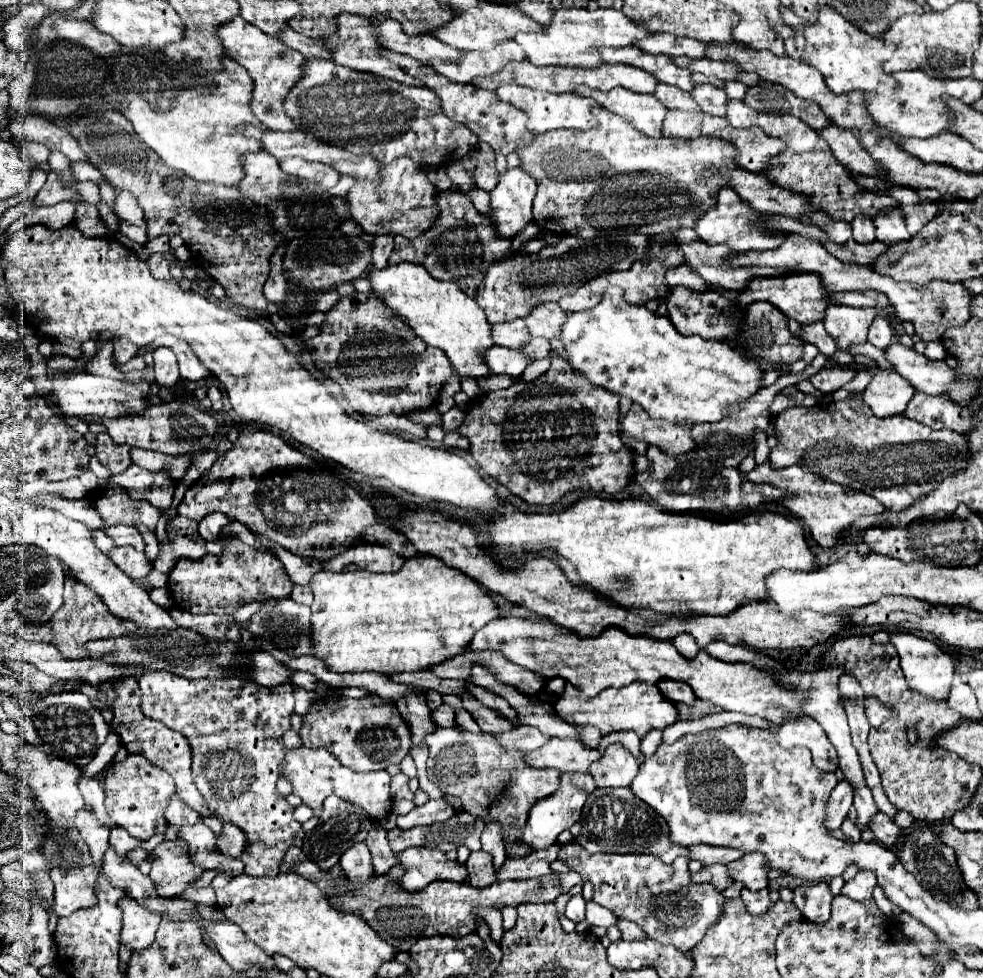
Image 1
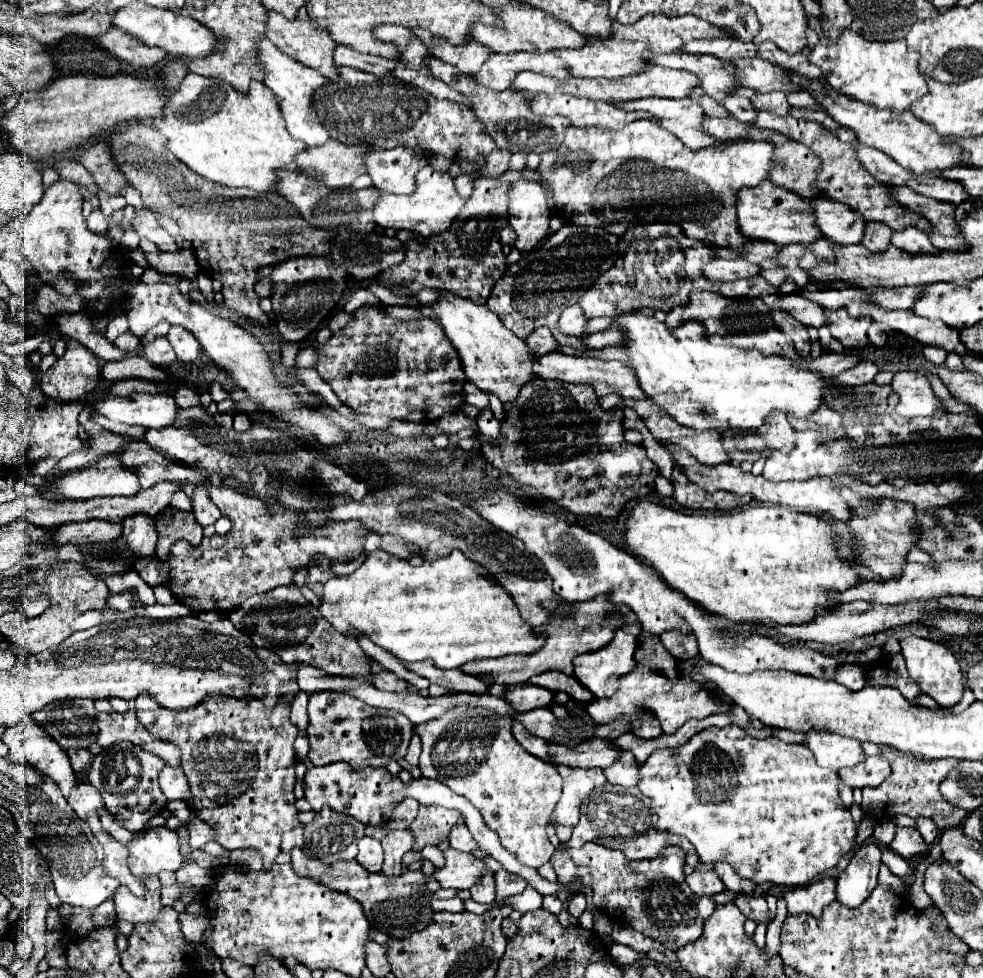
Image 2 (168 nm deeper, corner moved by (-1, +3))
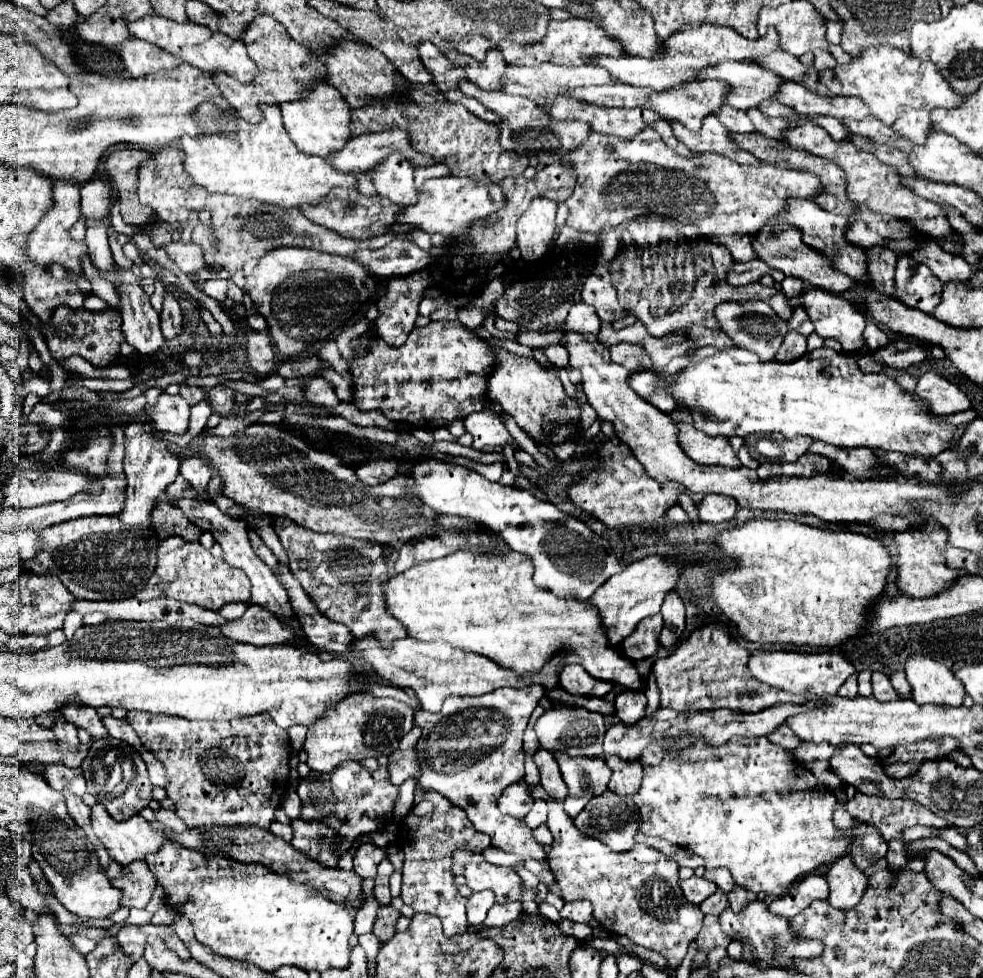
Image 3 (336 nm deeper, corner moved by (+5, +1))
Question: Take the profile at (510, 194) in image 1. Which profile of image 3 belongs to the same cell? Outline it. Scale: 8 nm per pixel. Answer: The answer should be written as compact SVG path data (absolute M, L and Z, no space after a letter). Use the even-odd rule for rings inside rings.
M534 199L530 209L518 219L518 247L522 259L538 261L544 257L556 235L558 203L550 199Z

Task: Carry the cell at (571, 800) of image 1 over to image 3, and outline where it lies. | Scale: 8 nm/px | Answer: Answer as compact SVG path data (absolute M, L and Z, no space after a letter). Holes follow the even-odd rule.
M554 753L564 783L568 785L568 797L564 799L564 811L574 819L586 803L602 795L610 781L610 767L604 763L604 759L590 759L590 757L570 757L564 753Z

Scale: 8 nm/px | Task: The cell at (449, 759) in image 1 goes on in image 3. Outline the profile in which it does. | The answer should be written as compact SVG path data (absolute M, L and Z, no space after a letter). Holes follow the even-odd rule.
M530 685L524 689L504 687L492 691L492 695L480 695L474 699L474 707L466 701L466 707L450 707L450 699L444 703L444 709L440 713L428 713L418 711L416 713L416 725L422 729L422 737L416 745L418 759L420 759L420 779L408 779L398 789L398 801L394 805L394 817L406 817L412 805L414 789L416 785L422 785L424 789L434 789L442 793L446 799L450 799L456 807L464 809L472 825L492 837L492 845L514 853L520 857L534 857L536 861L542 861L546 857L542 845L534 839L532 829L510 815L500 813L496 801L502 795L502 791L524 779L524 751L522 751L522 735L528 725L528 719L532 711L536 709L538 701L544 697L542 685ZM460 713L470 713L470 719L466 719L462 725Z

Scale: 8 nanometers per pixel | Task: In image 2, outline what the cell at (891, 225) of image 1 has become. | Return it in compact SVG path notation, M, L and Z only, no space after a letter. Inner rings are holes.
M906 227L902 231L894 231L892 245L908 253L938 253L938 249L930 243L928 235L918 227Z

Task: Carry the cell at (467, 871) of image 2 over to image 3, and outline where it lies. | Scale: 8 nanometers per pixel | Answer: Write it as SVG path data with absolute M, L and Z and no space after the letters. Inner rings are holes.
M470 863L464 871L466 885L472 891L492 889L496 893L496 903L520 901L522 897L522 879L510 867L496 867L490 863Z

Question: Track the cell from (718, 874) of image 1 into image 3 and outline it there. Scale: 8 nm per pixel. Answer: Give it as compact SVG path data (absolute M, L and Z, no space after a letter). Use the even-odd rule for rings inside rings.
M690 877L686 881L680 881L680 889L684 893L684 897L688 899L688 903L692 905L700 905L706 897L710 897L718 887L712 881L700 879L700 877Z

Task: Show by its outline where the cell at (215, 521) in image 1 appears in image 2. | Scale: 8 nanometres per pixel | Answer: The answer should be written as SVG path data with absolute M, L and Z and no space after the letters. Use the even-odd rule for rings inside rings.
M198 487L192 495L192 505L194 505L194 517L196 521L206 527L206 525L212 525L218 517L220 517L220 509L210 501L208 493L204 487Z

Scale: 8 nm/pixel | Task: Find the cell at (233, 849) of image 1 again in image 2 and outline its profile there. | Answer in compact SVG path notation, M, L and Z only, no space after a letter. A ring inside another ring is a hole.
M192 821L190 823L190 845L192 849L200 849L208 841L214 841L214 827L202 821Z

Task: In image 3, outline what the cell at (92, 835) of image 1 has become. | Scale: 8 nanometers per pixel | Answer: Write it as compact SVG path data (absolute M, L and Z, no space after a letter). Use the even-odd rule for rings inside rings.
M62 763L60 765L48 765L46 771L44 771L44 779L56 791L70 789L78 795L82 795L86 791L86 781L84 781L80 767L72 769L72 767L66 767Z

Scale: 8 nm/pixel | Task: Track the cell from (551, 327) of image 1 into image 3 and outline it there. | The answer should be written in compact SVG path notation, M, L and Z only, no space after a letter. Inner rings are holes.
M576 303L564 323L566 329L578 331L578 333L592 333L596 335L600 331L600 317L596 315L594 307L586 305L586 303Z

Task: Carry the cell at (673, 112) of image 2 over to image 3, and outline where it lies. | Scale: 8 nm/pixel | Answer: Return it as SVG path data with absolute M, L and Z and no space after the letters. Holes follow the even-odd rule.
M714 115L704 119L704 125L698 133L692 133L690 129L686 129L682 123L676 121L672 121L670 125L674 129L676 139L696 153L720 153L720 155L724 153L726 157L734 157L734 153L740 151L740 147L730 137L732 133Z

